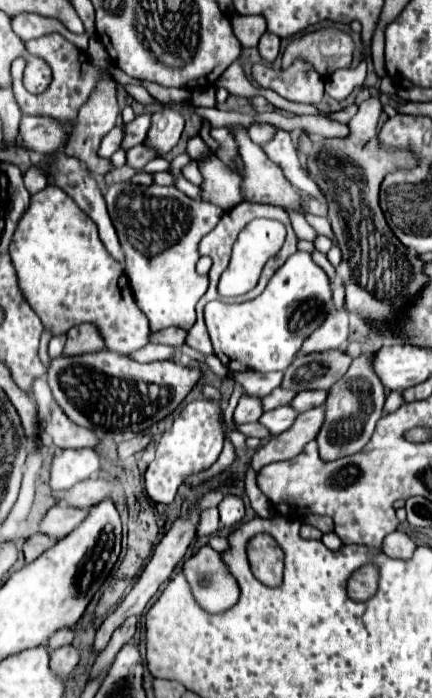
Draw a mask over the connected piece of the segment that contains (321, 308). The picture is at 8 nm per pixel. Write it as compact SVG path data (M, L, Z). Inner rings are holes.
M295 251L269 279L265 291L241 305L211 301L205 305L205 323L213 351L229 371L285 371L301 353L303 341L323 325L331 307L327 273L307 251Z

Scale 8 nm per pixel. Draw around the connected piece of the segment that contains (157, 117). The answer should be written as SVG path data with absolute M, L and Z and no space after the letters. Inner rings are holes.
M161 107L159 111L153 113L153 123L145 143L149 143L151 147L157 147L157 153L163 155L177 145L183 125L185 125L185 119L179 109Z

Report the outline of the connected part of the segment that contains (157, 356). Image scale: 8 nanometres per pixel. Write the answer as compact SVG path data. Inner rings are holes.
M149 345L149 347L145 347L145 351L137 351L137 355L131 355L131 357L137 359L139 363L149 363L149 361L173 359L175 353L177 353L175 347L167 347L167 345Z

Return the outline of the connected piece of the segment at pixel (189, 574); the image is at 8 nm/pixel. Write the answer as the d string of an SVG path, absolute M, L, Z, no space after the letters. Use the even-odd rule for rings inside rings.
M209 545L201 547L185 565L183 573L189 579L197 603L205 611L225 611L233 607L239 599L239 585L233 575L227 573L227 567L221 555ZM205 579L205 585L201 583Z

